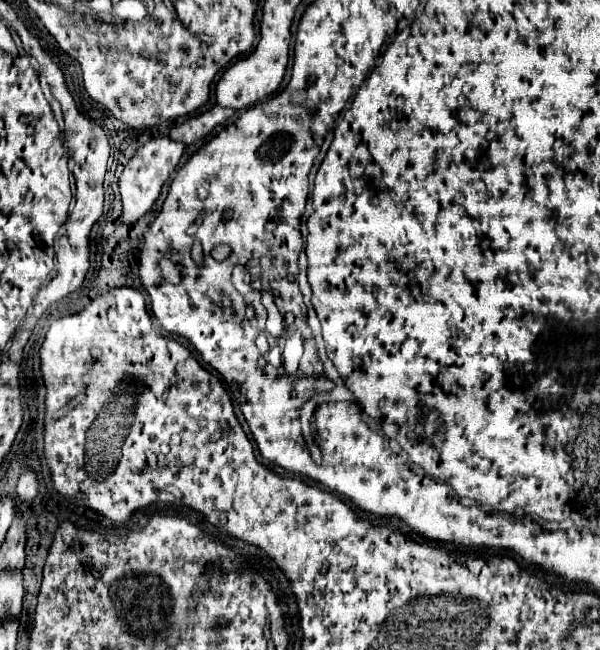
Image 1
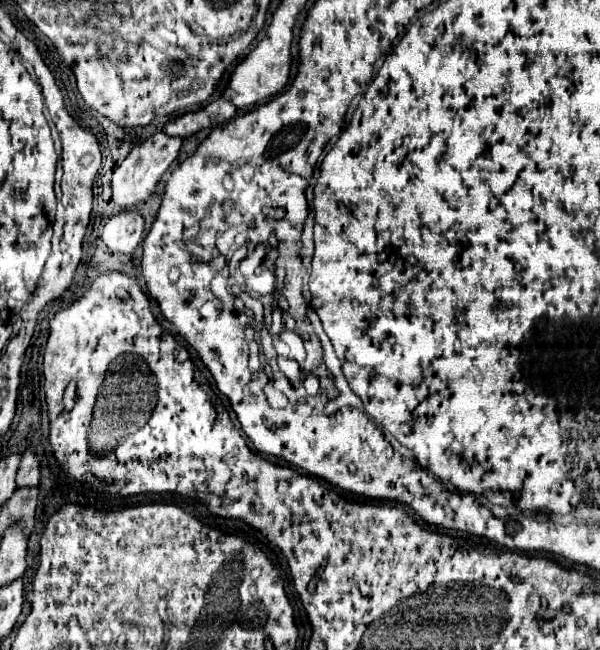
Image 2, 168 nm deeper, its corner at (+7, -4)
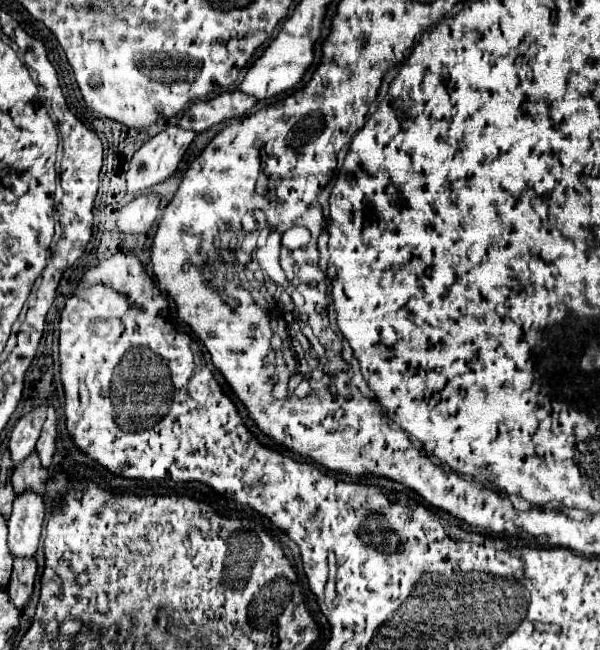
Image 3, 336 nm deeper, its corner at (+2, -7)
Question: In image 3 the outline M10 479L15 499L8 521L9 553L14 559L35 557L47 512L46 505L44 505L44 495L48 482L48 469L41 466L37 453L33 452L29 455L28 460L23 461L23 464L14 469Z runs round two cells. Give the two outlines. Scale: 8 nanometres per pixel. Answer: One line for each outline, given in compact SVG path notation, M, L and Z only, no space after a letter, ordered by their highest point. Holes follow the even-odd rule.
M36 452L29 455L28 460L23 461L11 475L11 485L14 496L21 493L33 492L44 497L48 482L48 469L41 466Z
M27 492L15 497L8 521L8 549L14 559L35 557L44 519L44 497Z

